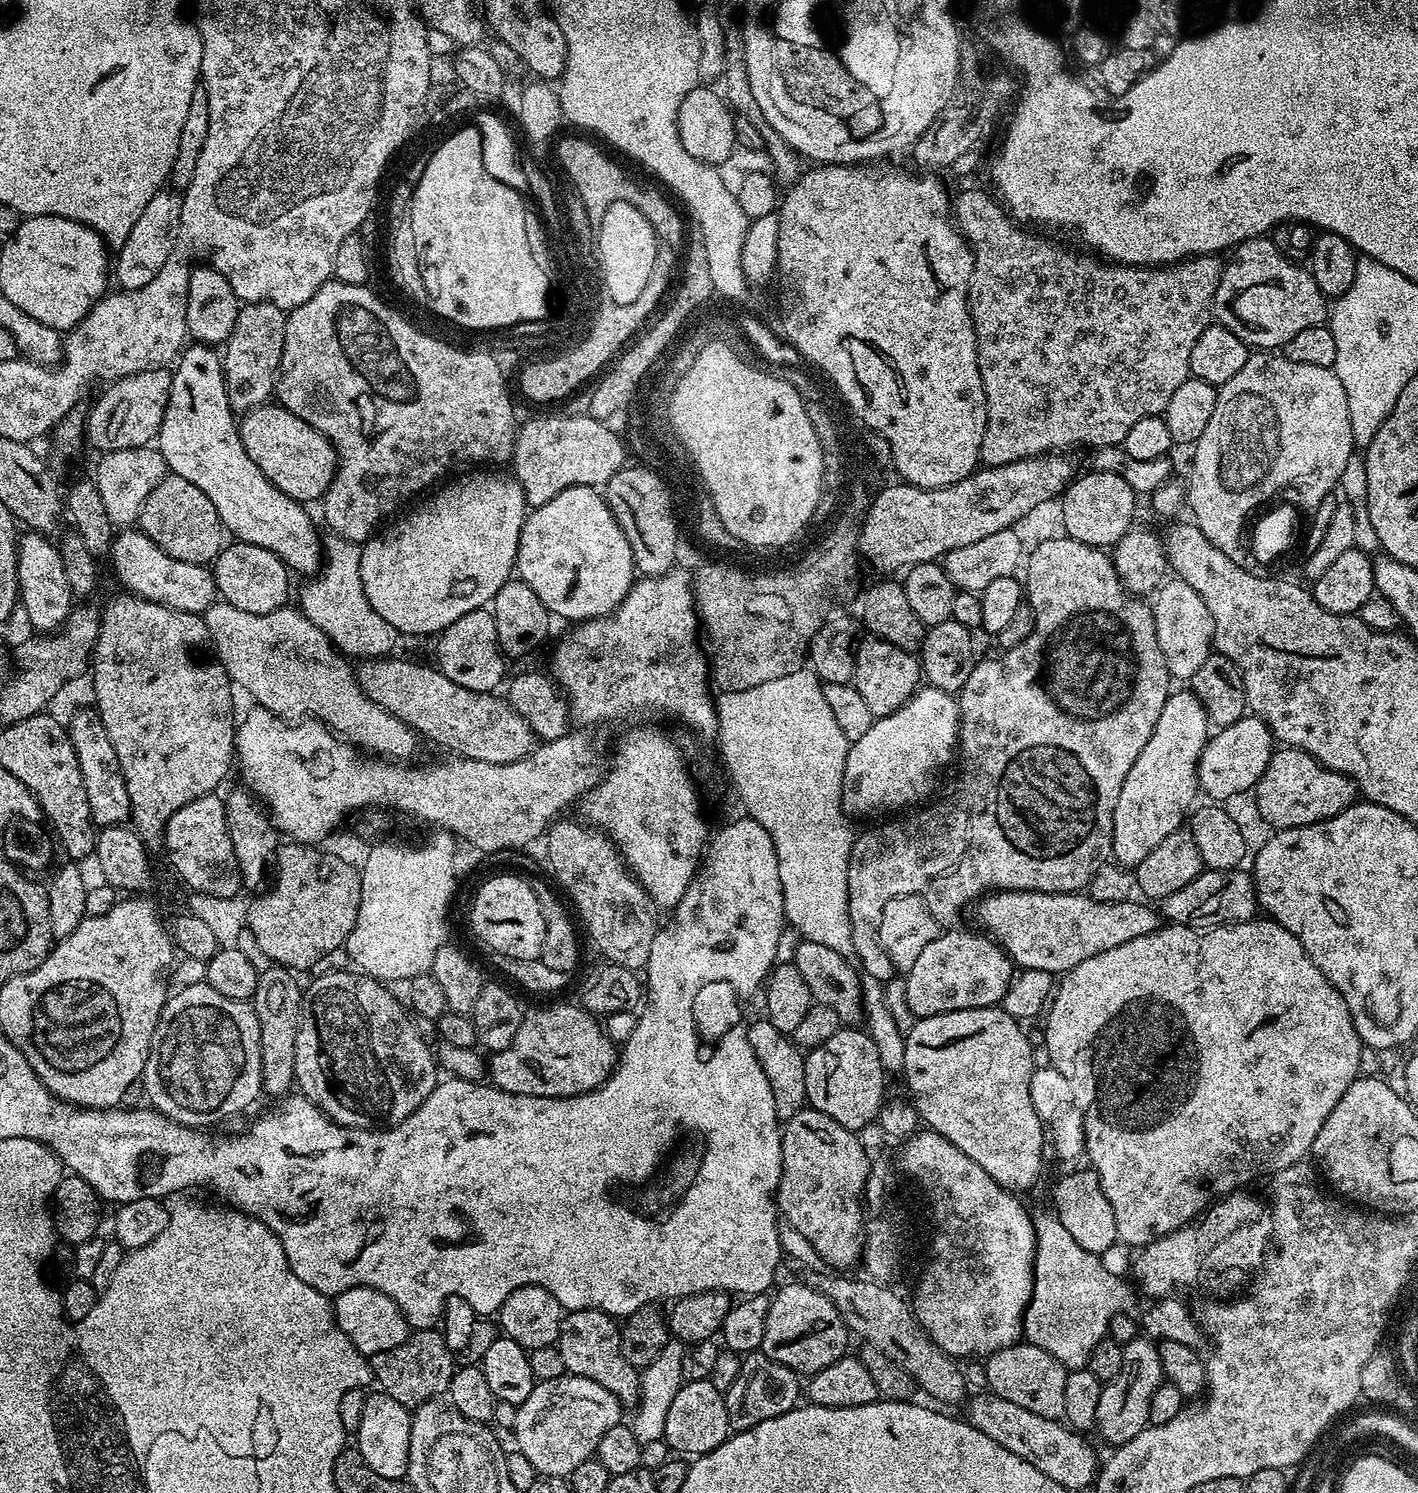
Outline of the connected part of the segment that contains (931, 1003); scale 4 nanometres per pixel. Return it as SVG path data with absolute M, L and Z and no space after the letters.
M952 928L941 931L922 954L918 954L914 974L904 980L904 993L908 1009L913 1017L933 1016L934 1014L950 1014L954 1010L974 1010L975 1008L994 1008L1003 1001L1004 995L1014 975L1012 959L1007 956L1003 948L983 931L971 932L968 928Z

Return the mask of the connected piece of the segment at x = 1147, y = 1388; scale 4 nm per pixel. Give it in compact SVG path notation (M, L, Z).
M1137 1335L1134 1340L1124 1345L1122 1370L1118 1370L1118 1374L1114 1374L1114 1378L1107 1381L1101 1387L1100 1397L1098 1398L1098 1414L1096 1415L1095 1431L1097 1433L1100 1432L1101 1438L1106 1443L1112 1444L1111 1446L1125 1444L1126 1442L1130 1442L1130 1438L1142 1434L1142 1430L1149 1425L1150 1398L1154 1398L1154 1390L1158 1390L1158 1386L1165 1383L1165 1380L1157 1345L1147 1335Z

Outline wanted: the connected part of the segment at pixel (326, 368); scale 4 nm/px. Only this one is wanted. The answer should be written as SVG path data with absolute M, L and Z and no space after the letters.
M333 278L327 280L316 291L314 298L310 298L310 302L302 302L302 306L291 309L288 312L288 321L286 322L286 342L282 350L280 375L276 381L278 400L283 408L298 414L298 418L302 418L302 422L314 426L314 430L322 433L334 446L338 463L336 465L336 474L328 487L328 493L324 495L322 501L324 520L328 523L329 529L327 531L329 533L353 542L367 540L385 521L395 517L401 511L399 508L411 496L416 496L419 492L424 491L424 493L427 493L433 487L431 484L435 480L441 479L440 481L443 481L445 479L443 476L447 472L452 472L455 468L462 467L463 464L492 466L495 465L492 464L495 460L511 461L518 431L518 419L516 420L516 413L518 412L512 403L513 393L510 389L508 390L508 380L502 370L498 368L498 363L496 363L491 351L478 352L478 350L471 350L464 358L458 358L458 354L452 353L452 347L447 344L444 338L435 340L434 337L419 332L412 324L394 324L394 312L391 306L383 304L370 289L371 287L362 284L347 284Z

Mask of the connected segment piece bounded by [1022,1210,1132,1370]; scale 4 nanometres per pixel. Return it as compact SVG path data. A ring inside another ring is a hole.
M1055 1211L1035 1213L1036 1226L1036 1265L1032 1268L1032 1297L1024 1312L1023 1339L1027 1343L1046 1350L1065 1369L1075 1370L1087 1368L1090 1354L1094 1354L1094 1346L1108 1335L1110 1320L1115 1316L1127 1313L1132 1304L1132 1292L1128 1289L1128 1280L1123 1276L1109 1274L1106 1266L1102 1266L1099 1255L1082 1250L1070 1234L1066 1234L1066 1226L1057 1218Z

